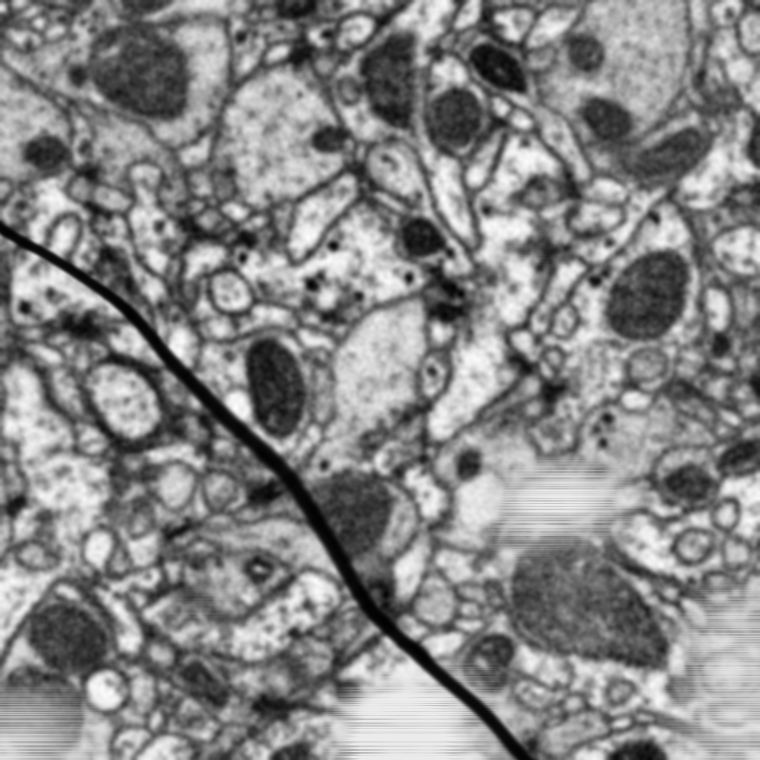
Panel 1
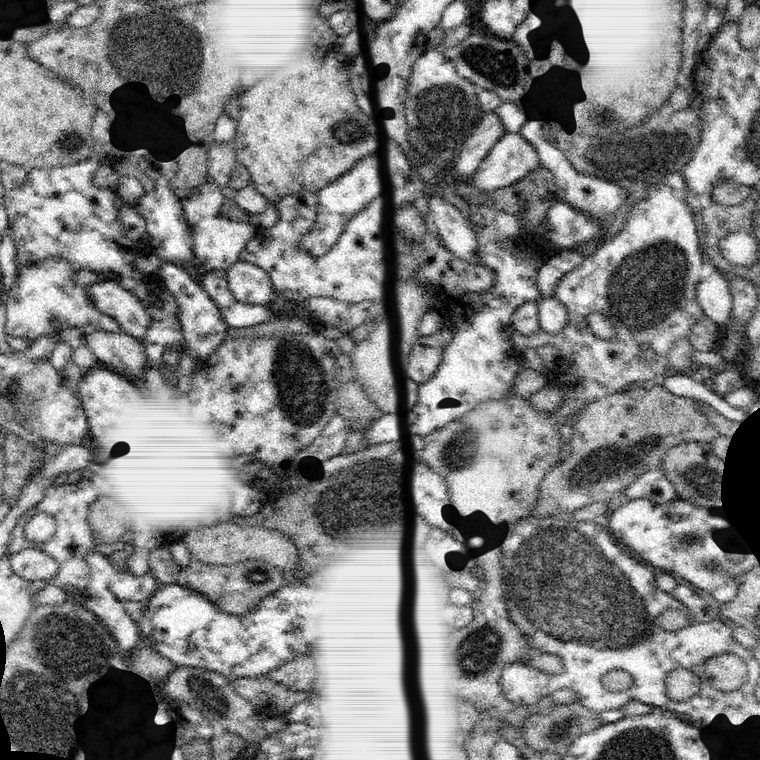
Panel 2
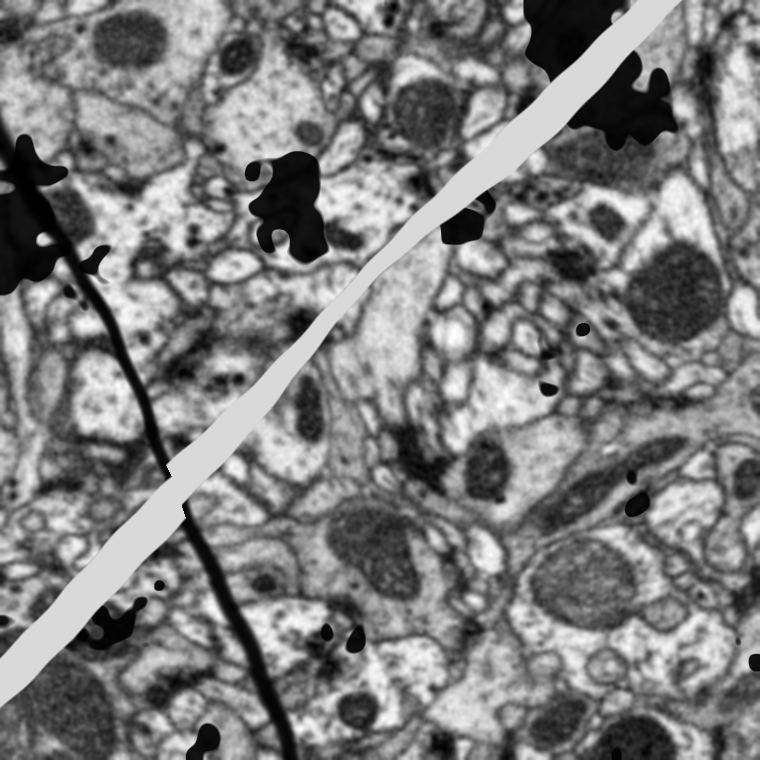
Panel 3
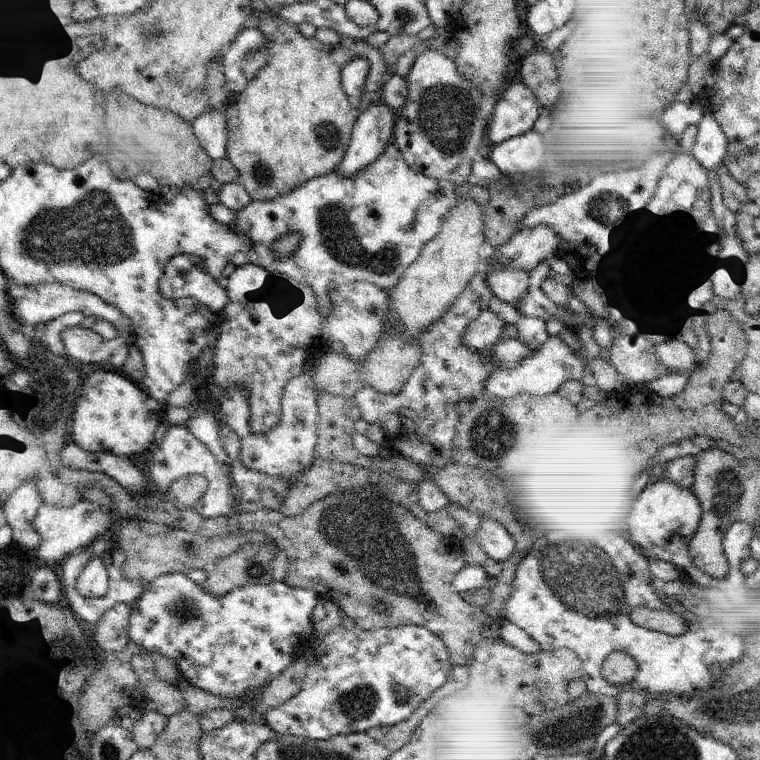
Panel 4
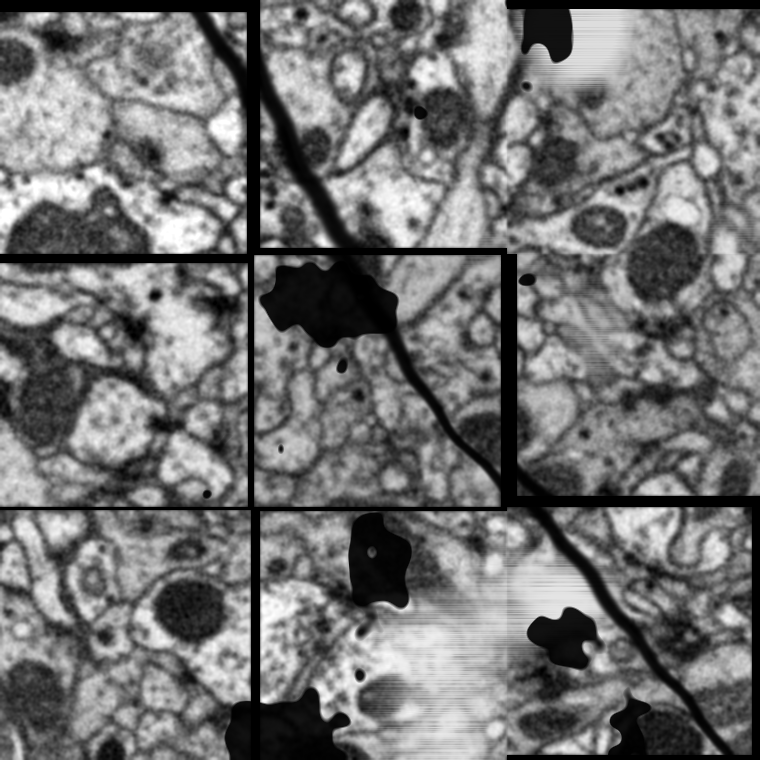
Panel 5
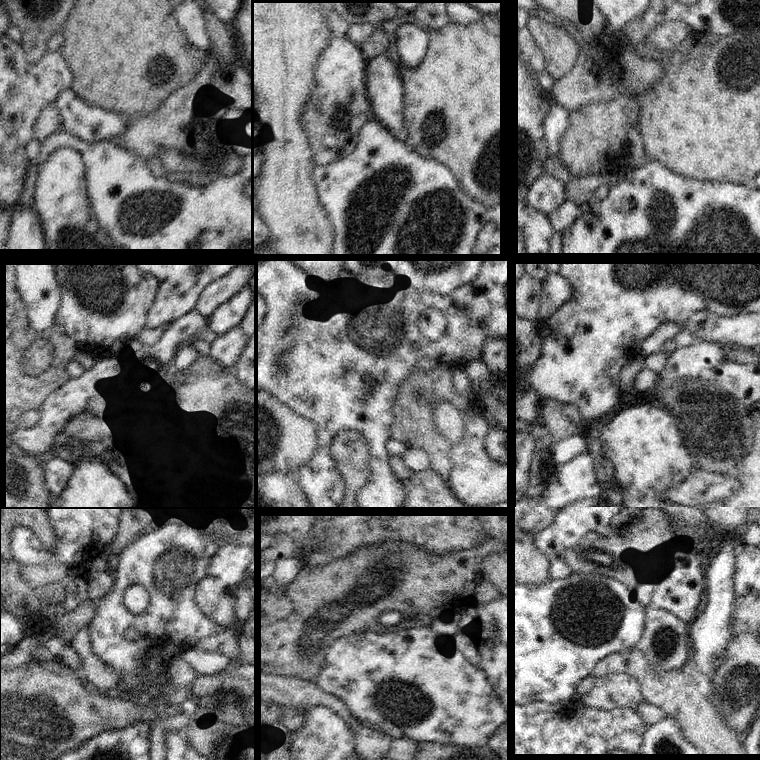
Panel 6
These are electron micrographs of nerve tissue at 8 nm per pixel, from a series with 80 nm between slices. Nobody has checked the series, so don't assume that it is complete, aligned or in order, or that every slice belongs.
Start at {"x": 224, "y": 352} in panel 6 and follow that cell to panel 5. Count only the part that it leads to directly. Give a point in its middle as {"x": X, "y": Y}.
{"x": 529, "y": 333}

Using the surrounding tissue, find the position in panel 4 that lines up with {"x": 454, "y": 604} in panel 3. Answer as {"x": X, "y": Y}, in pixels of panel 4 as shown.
{"x": 454, "y": 590}

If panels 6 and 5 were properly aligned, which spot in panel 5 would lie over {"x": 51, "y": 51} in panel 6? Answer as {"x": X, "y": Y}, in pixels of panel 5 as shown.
{"x": 697, "y": 71}

